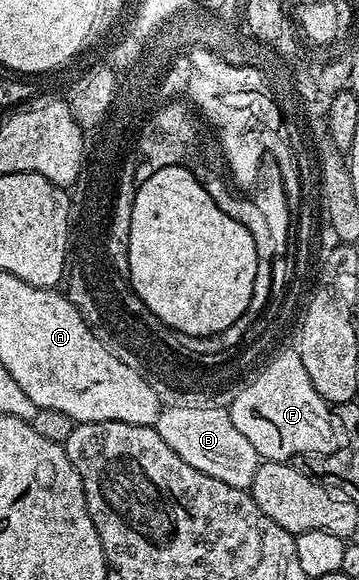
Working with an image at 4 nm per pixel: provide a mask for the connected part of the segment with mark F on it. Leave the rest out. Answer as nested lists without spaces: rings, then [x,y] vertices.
[[[298,354],[280,357],[255,385],[244,384],[240,389],[240,393],[229,404],[233,427],[237,427],[237,431],[241,431],[245,439],[249,439],[249,443],[253,443],[263,461],[290,462],[302,453],[326,455],[336,448],[332,406],[321,399],[321,395],[317,395],[317,387],[313,387],[313,379],[309,379],[309,374],[305,372],[305,363],[301,363]]]

